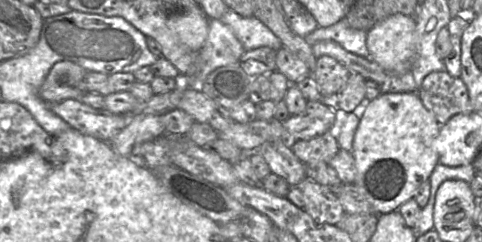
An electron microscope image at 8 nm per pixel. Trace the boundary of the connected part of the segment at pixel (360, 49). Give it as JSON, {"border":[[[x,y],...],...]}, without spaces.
{"border":[[[345,17],[331,26],[317,27],[304,36],[304,39],[310,45],[322,40],[334,40],[346,50],[371,59],[366,42],[367,32],[351,27]]]}

